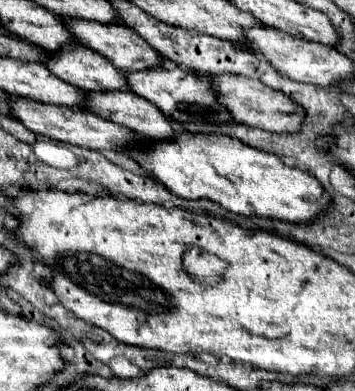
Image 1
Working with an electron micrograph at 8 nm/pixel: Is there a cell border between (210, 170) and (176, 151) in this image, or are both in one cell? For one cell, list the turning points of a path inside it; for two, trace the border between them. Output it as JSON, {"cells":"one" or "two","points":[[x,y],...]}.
{"cells":"one","points":[[195,162],[180,161]]}

